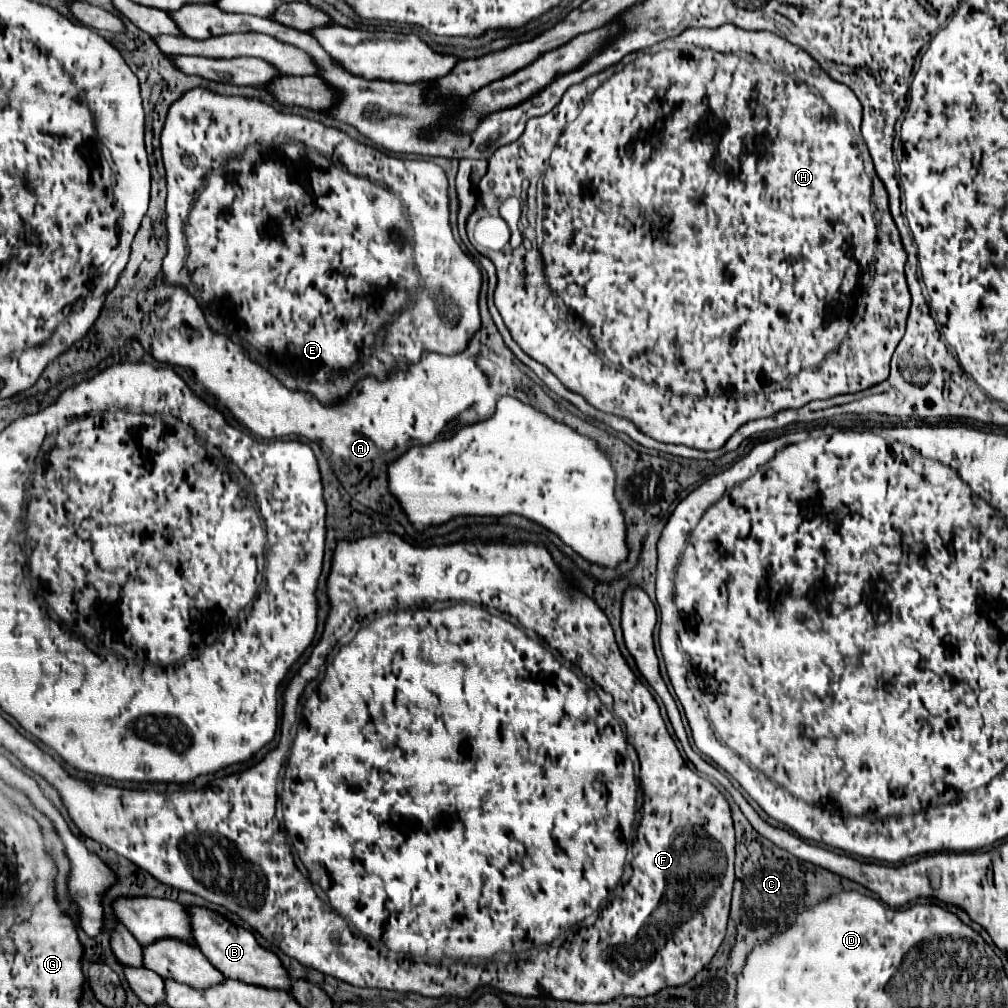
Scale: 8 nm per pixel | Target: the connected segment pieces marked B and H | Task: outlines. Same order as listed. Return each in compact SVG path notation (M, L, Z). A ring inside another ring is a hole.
M190 907L190 919L192 919L192 933L194 933L194 941L196 947L210 959L210 963L222 971L224 977L228 979L238 979L250 985L260 985L260 987L270 987L270 989L284 989L286 993L290 993L292 989L292 981L288 977L288 971L282 967L280 959L258 945L258 941L254 939L254 935L242 927L232 925L228 919L224 919L222 915L202 909L202 907Z
M722 25L718 29L686 29L676 39L666 39L654 47L634 51L614 69L606 69L568 87L562 101L548 115L530 119L520 139L494 151L488 173L480 181L482 189L492 183L500 197L506 199L522 197L522 191L526 189L528 209L534 209L536 183L550 157L544 171L542 259L534 261L534 267L538 269L528 273L530 263L526 265L524 261L524 247L506 247L502 251L480 247L474 241L474 225L482 215L472 213L468 219L470 243L496 265L498 287L494 303L512 339L526 355L548 367L570 391L582 395L598 411L630 419L644 435L650 435L656 441L686 445L700 451L720 449L738 427L752 419L770 417L790 407L802 407L814 399L830 399L838 393L858 393L884 381L890 371L892 353L906 329L910 293L904 277L906 253L898 229L894 223L878 223L874 219L870 190L873 190L876 211L889 213L888 195L883 183L877 177L872 183L864 171L860 153L862 112L858 97L846 85L830 79L804 49L770 31L744 31L734 25ZM558 311L568 325L560 323Z

